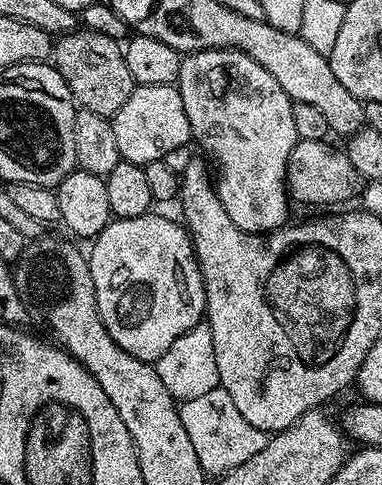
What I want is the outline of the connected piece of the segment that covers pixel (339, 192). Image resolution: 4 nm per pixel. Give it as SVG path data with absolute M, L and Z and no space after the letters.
M298 139L291 149L285 169L285 190L294 204L310 203L313 207L329 209L332 203L356 200L363 190L363 180L359 169L351 165L348 155L340 146L332 147L332 142L320 139L307 141Z

